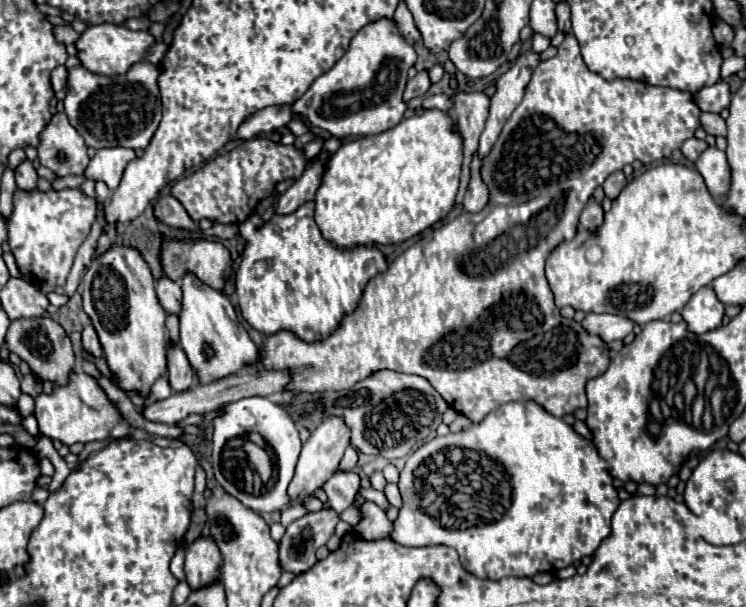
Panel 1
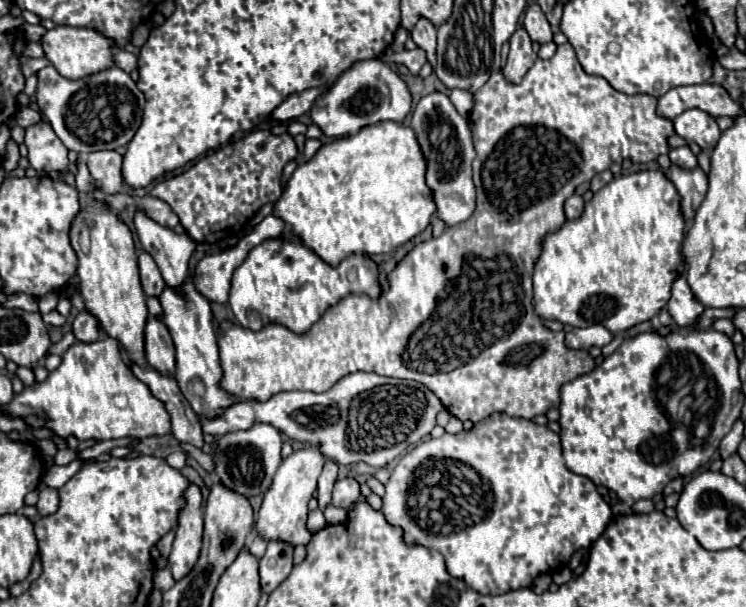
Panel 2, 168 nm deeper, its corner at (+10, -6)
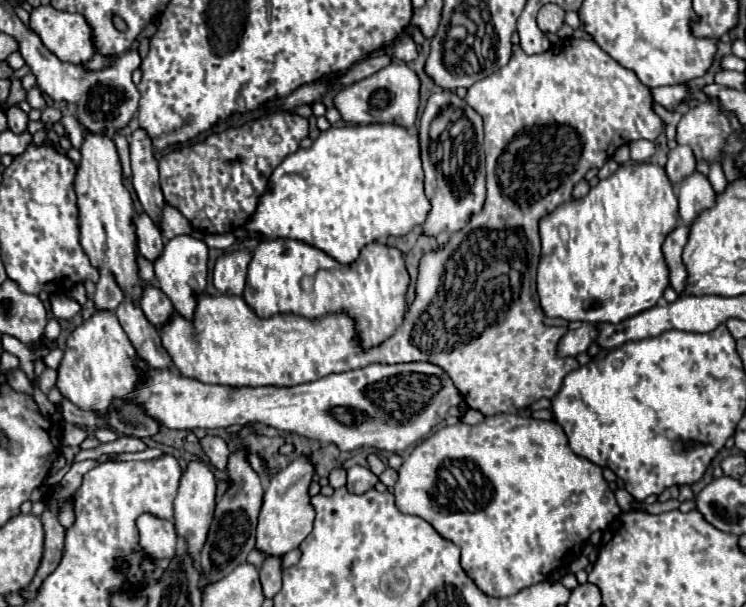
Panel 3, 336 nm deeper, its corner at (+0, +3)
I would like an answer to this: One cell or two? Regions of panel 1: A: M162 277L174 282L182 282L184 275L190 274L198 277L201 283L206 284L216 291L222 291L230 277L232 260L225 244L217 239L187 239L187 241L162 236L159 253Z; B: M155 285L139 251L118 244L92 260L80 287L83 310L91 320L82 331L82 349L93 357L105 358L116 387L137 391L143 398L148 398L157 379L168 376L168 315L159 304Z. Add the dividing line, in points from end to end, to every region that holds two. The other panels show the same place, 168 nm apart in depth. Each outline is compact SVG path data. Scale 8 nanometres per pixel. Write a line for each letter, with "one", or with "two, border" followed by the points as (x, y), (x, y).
A: one
B: two, border (92, 323), (98, 340), (104, 356)

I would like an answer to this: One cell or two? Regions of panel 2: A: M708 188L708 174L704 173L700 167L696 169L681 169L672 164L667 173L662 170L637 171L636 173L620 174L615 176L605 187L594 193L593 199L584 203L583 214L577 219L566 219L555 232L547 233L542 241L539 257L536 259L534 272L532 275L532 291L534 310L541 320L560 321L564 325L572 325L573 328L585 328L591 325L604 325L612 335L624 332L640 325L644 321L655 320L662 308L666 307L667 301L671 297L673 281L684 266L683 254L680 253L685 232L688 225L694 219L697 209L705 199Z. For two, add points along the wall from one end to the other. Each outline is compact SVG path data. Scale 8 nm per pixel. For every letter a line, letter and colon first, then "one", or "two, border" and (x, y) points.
A: two, border (667, 173), (667, 178), (678, 194), (680, 214), (687, 226)

